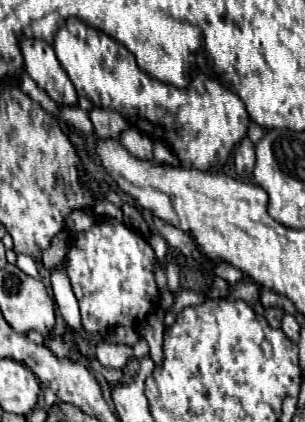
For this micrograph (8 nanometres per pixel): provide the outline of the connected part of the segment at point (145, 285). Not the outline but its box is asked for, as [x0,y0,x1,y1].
[65,219,155,335]

